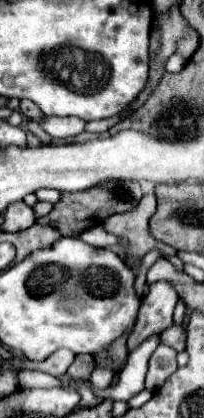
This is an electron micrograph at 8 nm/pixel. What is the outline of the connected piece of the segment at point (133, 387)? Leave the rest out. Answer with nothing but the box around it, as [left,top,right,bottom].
[80,336,159,402]

